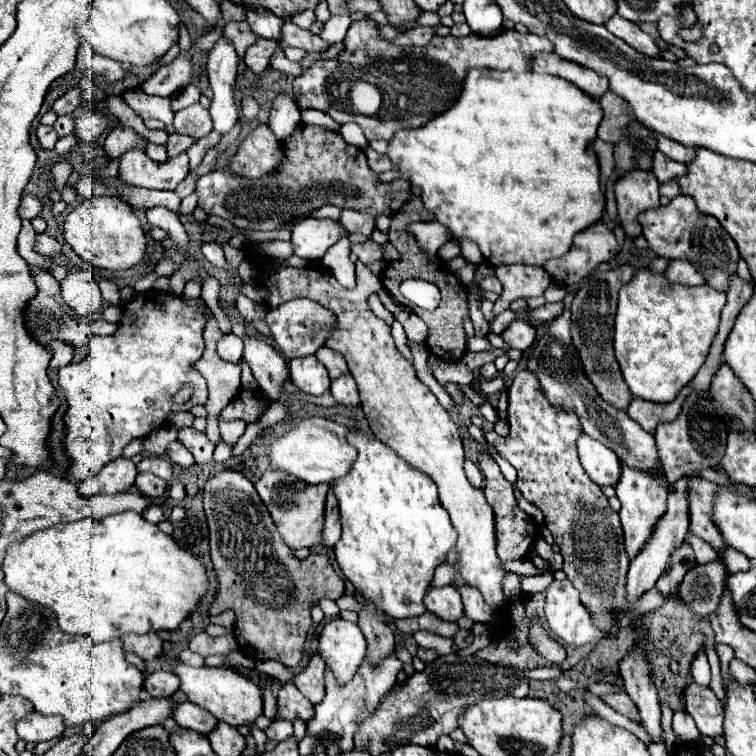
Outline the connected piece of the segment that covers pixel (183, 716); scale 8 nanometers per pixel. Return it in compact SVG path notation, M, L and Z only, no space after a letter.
M189 701L175 703L175 707L173 707L173 719L181 727L197 731L201 735L207 735L215 727L215 723L217 723L217 719L213 719L213 715L209 715L205 709L197 707L195 703L189 703Z

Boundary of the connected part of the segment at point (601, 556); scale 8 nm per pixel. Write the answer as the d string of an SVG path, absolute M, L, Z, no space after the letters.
M519 371L515 375L511 387L507 389L507 397L509 397L509 427L511 427L509 437L499 437L495 433L487 433L485 437L517 469L517 489L521 491L521 495L543 511L545 525L549 527L555 543L561 549L563 571L579 591L583 605L593 613L595 625L599 625L601 629L613 627L615 621L611 609L621 605L625 597L625 575L629 569L629 555L625 551L619 515L609 507L607 497L589 479L589 475L585 475L585 469L579 463L575 441L581 435L581 425L573 413L563 413L545 399L541 385L537 381L531 381L529 371Z

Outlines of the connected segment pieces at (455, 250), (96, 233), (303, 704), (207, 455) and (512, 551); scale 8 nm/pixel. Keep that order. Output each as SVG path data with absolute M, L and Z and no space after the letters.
M451 239L451 241L447 241L447 243L439 249L439 253L437 253L437 255L439 255L439 259L441 259L441 261L445 261L445 263L447 263L447 261L451 261L453 257L457 257L459 253L461 253L459 243Z
M93 197L81 203L77 209L73 209L65 217L63 237L73 247L73 251L87 263L111 271L129 269L135 263L139 263L145 255L147 243L133 209L115 197Z
M285 683L279 691L279 695L277 695L277 715L275 715L275 719L293 721L295 717L309 721L313 717L313 705L293 683Z
M193 427L179 429L177 439L191 451L197 463L209 463L213 459L213 443L209 441L207 433L197 433Z
M481 451L479 453L479 469L483 473L483 479L485 479L485 485L483 485L483 493L487 497L487 503L493 507L495 511L495 527L497 527L497 555L503 559L503 561L521 561L521 559L527 559L535 539L537 539L537 523L527 515L523 513L519 507L517 507L517 499L515 499L515 493L513 493L513 487L511 483L501 475L501 469L499 465L485 453Z

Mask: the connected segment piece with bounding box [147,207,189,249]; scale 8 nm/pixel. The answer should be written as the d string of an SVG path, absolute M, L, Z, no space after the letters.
M153 207L153 209L147 211L147 221L149 221L151 225L157 225L157 227L161 227L163 231L167 231L169 239L171 239L173 243L177 243L177 249L187 249L189 237L187 237L187 233L185 233L185 229L183 229L179 217L177 217L173 211L169 211L169 209L165 209L165 207Z

